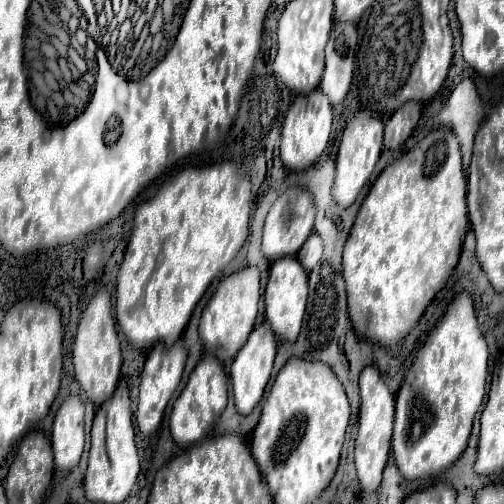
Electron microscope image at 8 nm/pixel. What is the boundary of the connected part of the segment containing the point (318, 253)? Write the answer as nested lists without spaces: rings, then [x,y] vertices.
[[[312,234],[304,242],[304,246],[300,248],[300,252],[296,256],[298,256],[300,264],[310,272],[318,264],[318,260],[322,258],[322,238],[318,234]]]

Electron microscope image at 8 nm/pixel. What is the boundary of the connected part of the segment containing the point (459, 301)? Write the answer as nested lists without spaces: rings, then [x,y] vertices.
[[[468,292],[458,294],[458,298],[448,306],[444,318],[436,324],[436,328],[428,334],[424,346],[418,350],[414,364],[410,366],[402,388],[396,396],[396,420],[394,420],[394,436],[392,436],[392,452],[398,470],[408,480],[434,476],[438,472],[448,470],[464,452],[472,422],[486,392],[486,374],[488,374],[488,346],[478,330],[474,304]]]

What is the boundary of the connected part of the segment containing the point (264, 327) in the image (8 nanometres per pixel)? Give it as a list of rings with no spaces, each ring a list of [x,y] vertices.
[[[264,322],[258,328],[252,330],[248,342],[240,348],[240,352],[236,354],[234,362],[232,362],[232,370],[230,370],[230,378],[232,378],[232,392],[234,392],[234,400],[236,400],[236,410],[238,414],[246,416],[252,412],[252,408],[260,402],[264,388],[270,380],[270,372],[274,366],[274,356],[276,356],[276,336],[272,332],[272,328]]]

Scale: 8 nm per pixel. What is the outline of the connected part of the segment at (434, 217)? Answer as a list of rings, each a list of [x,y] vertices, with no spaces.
[[[438,128],[434,132],[430,132],[422,142],[418,142],[408,154],[404,154],[400,160],[396,160],[394,164],[390,164],[388,168],[382,170],[382,174],[378,176],[378,180],[374,182],[374,186],[370,188],[366,200],[360,206],[360,212],[356,216],[356,222],[352,226],[352,232],[346,240],[344,246],[344,282],[346,282],[346,298],[348,298],[348,316],[350,322],[354,326],[354,332],[360,338],[368,338],[376,344],[384,344],[392,354],[396,354],[404,342],[404,338],[410,334],[410,330],[418,324],[420,316],[424,314],[424,310],[430,306],[430,302],[434,300],[434,296],[446,286],[446,282],[450,280],[458,258],[460,258],[460,250],[462,250],[462,240],[466,236],[468,230],[468,208],[466,208],[466,176],[464,176],[464,168],[462,168],[462,156],[460,156],[460,146],[458,140],[454,136],[452,130],[446,128]]]

